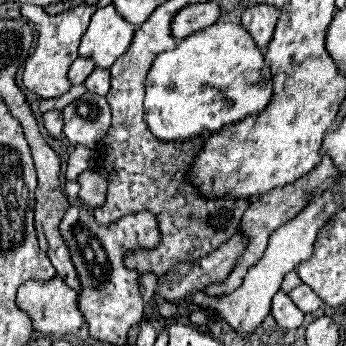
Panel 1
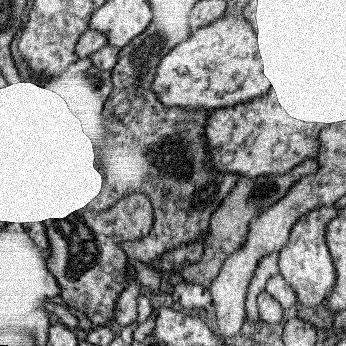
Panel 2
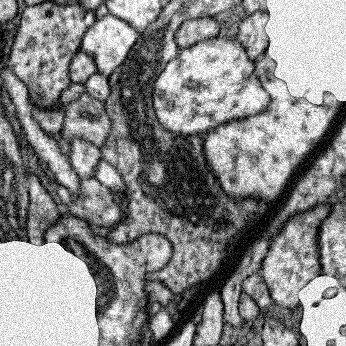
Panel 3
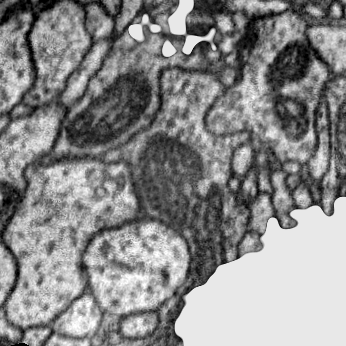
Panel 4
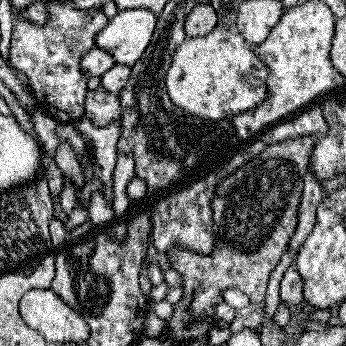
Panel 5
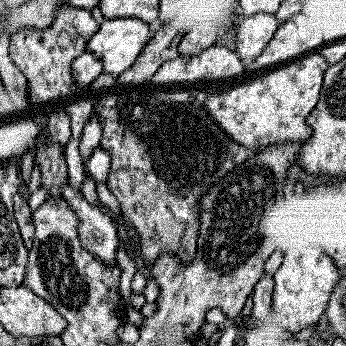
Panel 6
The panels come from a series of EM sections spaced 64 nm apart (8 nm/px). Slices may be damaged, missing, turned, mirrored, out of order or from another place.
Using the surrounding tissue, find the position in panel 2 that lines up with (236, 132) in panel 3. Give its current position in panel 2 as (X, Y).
(245, 110)

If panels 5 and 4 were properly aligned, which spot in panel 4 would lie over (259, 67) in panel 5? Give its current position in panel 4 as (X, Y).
(89, 271)

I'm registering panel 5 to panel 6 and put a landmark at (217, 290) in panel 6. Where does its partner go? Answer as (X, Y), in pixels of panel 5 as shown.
(241, 279)

